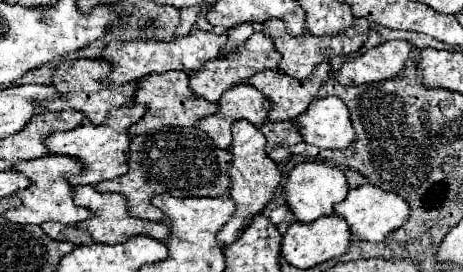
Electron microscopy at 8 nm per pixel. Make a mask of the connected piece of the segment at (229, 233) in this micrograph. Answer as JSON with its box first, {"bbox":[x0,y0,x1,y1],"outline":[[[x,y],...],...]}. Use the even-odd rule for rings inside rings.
{"bbox":[218,120,282,246],"outline":[[[236,120],[232,124],[232,144],[230,144],[230,154],[232,154],[232,162],[230,162],[230,196],[236,202],[236,212],[230,218],[230,222],[226,226],[222,226],[222,232],[218,232],[218,242],[222,246],[232,244],[234,240],[240,238],[242,230],[250,224],[250,220],[262,212],[262,208],[272,200],[274,190],[280,186],[282,182],[282,174],[276,166],[276,162],[272,162],[266,156],[266,138],[264,134],[250,122],[246,120]]]}

